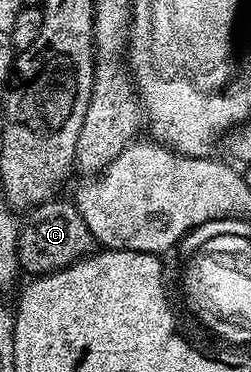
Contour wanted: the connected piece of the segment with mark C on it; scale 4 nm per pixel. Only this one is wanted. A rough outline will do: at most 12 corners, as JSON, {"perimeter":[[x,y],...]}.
{"perimeter":[[49,199],[23,216],[25,276],[51,275],[93,254],[75,202]]}

